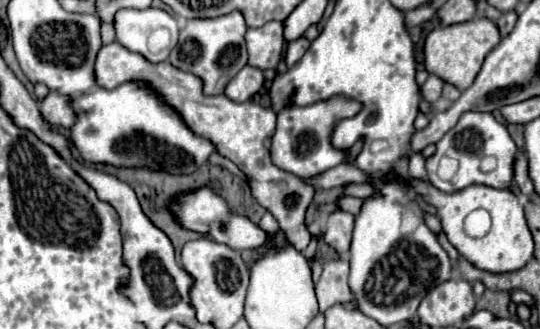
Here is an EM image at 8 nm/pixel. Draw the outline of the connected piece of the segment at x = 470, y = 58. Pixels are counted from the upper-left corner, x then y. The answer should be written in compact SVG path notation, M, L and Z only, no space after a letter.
M474 17L470 21L458 23L458 25L448 25L448 27L436 27L430 31L424 43L424 65L428 73L438 75L442 81L458 87L464 91L472 81L476 79L484 57L500 43L500 31L494 21L486 17Z

